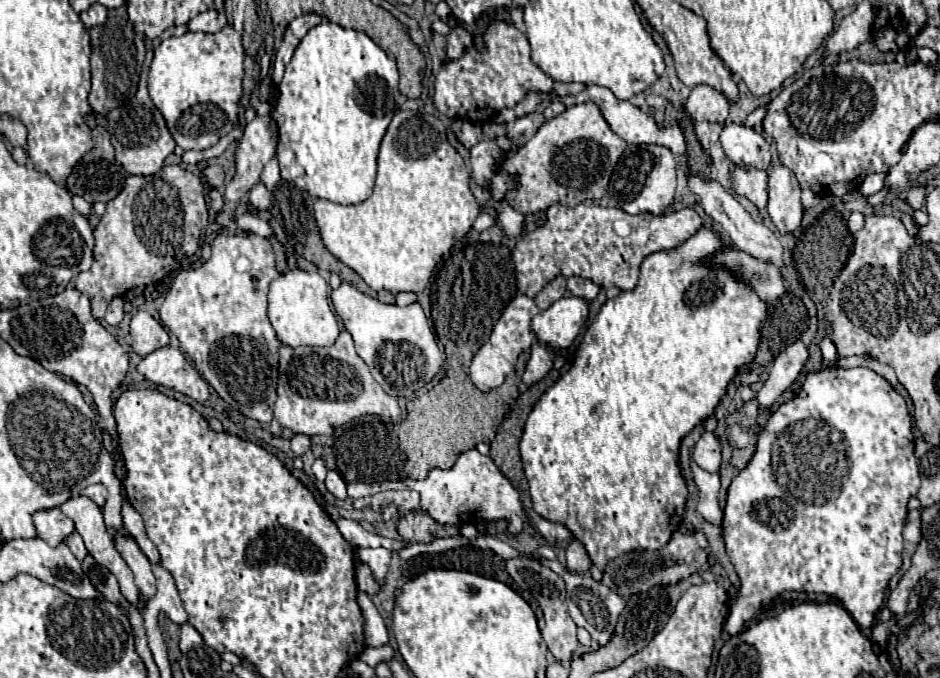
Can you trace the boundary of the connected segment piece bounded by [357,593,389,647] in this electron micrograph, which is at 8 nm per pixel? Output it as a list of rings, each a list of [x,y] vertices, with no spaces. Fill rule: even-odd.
[[[359,593],[357,597],[357,603],[363,611],[363,617],[365,617],[365,643],[369,647],[381,647],[389,641],[389,635],[387,635],[387,629],[385,629],[385,623],[379,615],[379,611],[375,609],[373,601],[369,599],[367,593]]]

